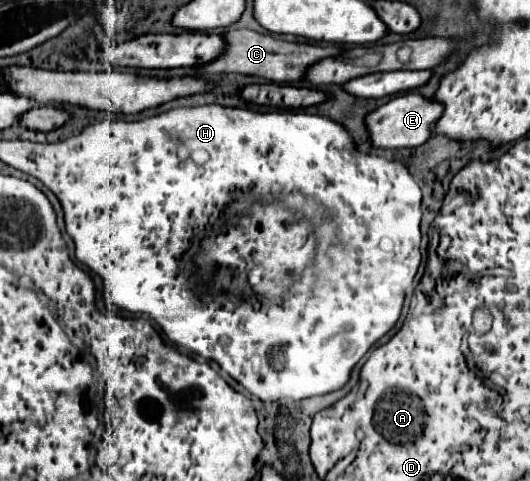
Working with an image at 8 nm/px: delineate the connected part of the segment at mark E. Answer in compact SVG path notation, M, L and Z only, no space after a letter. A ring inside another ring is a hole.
M407 93L391 99L377 111L369 113L367 117L367 129L371 135L371 141L375 147L383 149L399 149L399 147L417 147L423 145L433 137L433 127L443 115L443 103L427 99L419 93Z

